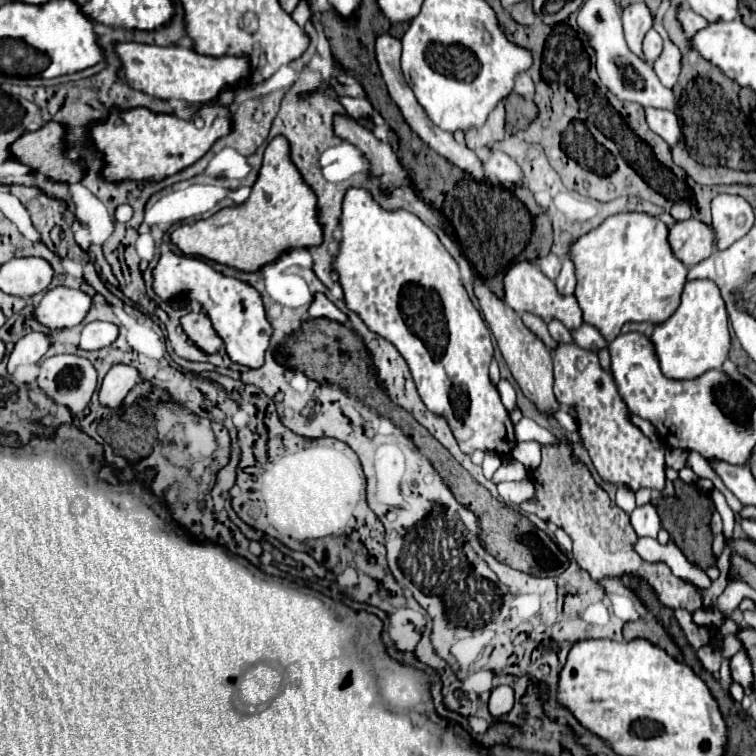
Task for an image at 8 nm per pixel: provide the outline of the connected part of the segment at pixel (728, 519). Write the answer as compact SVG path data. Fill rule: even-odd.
M717 489L710 494L710 498L715 505L715 509L719 512L723 519L723 534L726 540L733 538L733 530L736 524L734 512L727 505L724 495Z

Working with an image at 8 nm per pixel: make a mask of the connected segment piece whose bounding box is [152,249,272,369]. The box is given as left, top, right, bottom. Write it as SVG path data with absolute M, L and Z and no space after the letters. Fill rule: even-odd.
M162 249L160 261L152 271L152 289L154 293L166 301L174 309L188 309L190 305L184 305L184 301L200 303L208 317L212 319L214 331L226 345L226 355L232 363L256 369L264 363L264 351L268 349L268 341L272 335L272 327L266 319L264 305L260 293L234 277L226 277L218 271L214 271L206 261L196 257L186 257L180 253L174 253L170 249Z

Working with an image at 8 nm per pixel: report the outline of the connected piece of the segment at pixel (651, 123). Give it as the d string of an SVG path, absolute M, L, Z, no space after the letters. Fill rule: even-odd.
M644 107L646 123L648 127L658 133L668 145L676 145L680 141L680 121L674 111L668 109L656 109L656 107Z

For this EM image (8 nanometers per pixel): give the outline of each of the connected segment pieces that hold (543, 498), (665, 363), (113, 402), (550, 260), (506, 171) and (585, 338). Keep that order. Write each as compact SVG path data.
M562 441L558 445L542 447L542 463L534 475L530 475L536 487L536 497L534 501L522 503L522 511L536 513L538 517L562 527L574 543L574 559L584 571L590 573L594 581L602 581L606 577L620 579L622 575L642 577L654 589L664 607L688 607L688 611L700 609L702 595L696 587L674 577L668 565L648 563L634 551L632 543L636 541L636 533L628 523L628 515L618 507L610 507L610 499L604 489L594 483L592 475L582 463L572 463L570 455L572 447Z
M710 279L688 281L676 311L666 321L652 325L648 339L652 341L660 369L668 379L696 379L710 369L720 369L730 351L728 313L720 299L720 289Z
M114 365L106 373L106 377L104 377L102 385L100 385L100 393L98 393L100 405L110 407L110 409L120 407L124 397L128 395L128 391L136 385L136 381L138 381L138 371L134 367Z
M548 253L546 257L536 257L534 259L534 263L538 265L538 269L546 275L546 277L550 277L550 279L554 279L556 275L558 275L558 271L560 271L560 261L558 261L558 257L554 255L554 253Z
M490 151L488 159L482 159L482 169L490 181L494 181L502 187L522 185L522 175L520 175L518 163L502 151Z
M582 323L578 329L570 329L570 335L574 337L574 343L582 349L596 353L598 349L606 347L606 341L600 339L600 333L594 327L588 327L588 323Z

